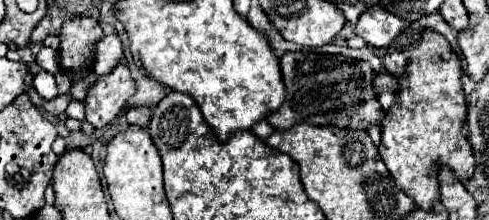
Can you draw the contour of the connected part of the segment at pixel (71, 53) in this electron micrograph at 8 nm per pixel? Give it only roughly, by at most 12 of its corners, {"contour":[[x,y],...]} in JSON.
{"contour":[[88,16],[60,28],[60,68],[92,70],[100,22]]}

